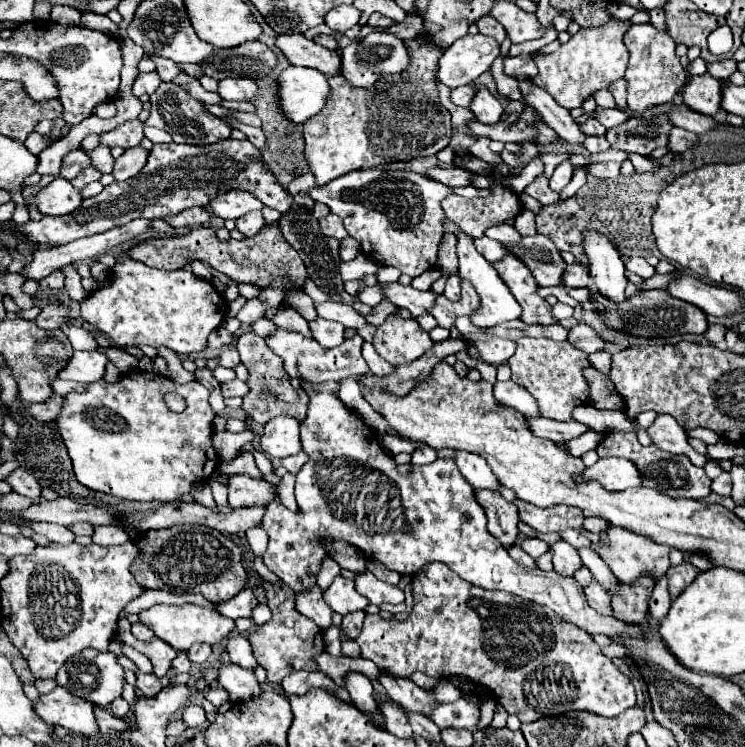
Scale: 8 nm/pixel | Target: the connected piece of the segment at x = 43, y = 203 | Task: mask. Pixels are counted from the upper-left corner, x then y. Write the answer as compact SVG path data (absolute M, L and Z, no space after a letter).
M56 177L50 185L42 187L26 205L36 205L42 215L66 215L80 207L80 191L72 187L70 181Z

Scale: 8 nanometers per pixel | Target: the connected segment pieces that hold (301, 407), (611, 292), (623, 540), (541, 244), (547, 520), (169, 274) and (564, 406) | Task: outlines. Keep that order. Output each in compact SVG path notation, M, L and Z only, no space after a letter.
M248 331L244 335L240 335L236 349L240 353L242 363L246 365L250 377L246 381L248 385L248 393L242 397L242 411L246 417L254 419L256 423L266 423L268 419L274 419L276 415L290 415L296 421L302 421L306 417L306 407L308 407L308 393L304 389L294 389L292 385L286 385L286 375L284 373L284 363L280 361L280 357L276 353L272 353L272 349L266 347L264 337L258 337L254 331Z
M584 229L582 231L584 241L584 253L588 257L588 271L592 279L592 289L600 291L612 301L624 301L624 289L628 285L628 279L624 275L624 263L620 259L620 253L612 245L612 241L598 233L596 229Z
M608 525L604 531L600 531L600 539L598 543L592 543L594 551L604 559L604 563L610 567L610 571L620 579L620 581L628 581L632 583L634 579L638 579L640 575L648 573L652 575L654 579L658 579L660 575L664 575L670 567L670 559L668 559L668 553L670 553L670 547L668 545L658 545L654 541L650 541L648 537L642 537L642 535L636 535L624 527L614 527L614 525Z
M544 235L522 237L520 243L502 243L508 253L520 257L524 265L528 265L540 287L554 287L562 283L562 273L566 263L562 261L556 245Z
M516 499L516 507L518 507L518 515L520 521L524 521L526 525L530 525L534 531L538 533L550 533L550 531L564 531L564 529L576 529L584 535L588 535L582 527L584 515L580 509L576 507L550 507L550 509L540 509L536 505L530 505L526 501Z
M118 257L110 273L110 283L98 287L82 301L82 319L108 335L116 345L168 347L184 357L206 349L208 335L226 319L226 299L190 269L162 271Z
M522 337L518 339L516 357L510 357L508 365L512 369L512 381L524 385L524 389L528 389L532 397L536 397L542 417L570 421L572 409L588 401L588 385L586 379L582 377L582 369L588 367L588 355L572 347L568 341L556 343L542 337L540 339Z

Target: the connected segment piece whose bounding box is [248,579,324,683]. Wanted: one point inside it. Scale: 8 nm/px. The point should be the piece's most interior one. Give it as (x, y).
(288, 642)

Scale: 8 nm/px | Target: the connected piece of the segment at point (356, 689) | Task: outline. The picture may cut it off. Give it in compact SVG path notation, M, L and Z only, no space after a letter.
M348 673L346 677L346 691L350 693L354 705L368 717L378 709L376 701L372 699L372 683L362 673Z

